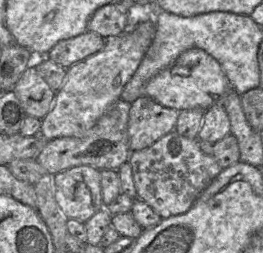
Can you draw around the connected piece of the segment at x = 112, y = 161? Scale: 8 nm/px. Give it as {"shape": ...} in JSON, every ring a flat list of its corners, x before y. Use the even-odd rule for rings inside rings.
{"shape":[[120,99,108,108,84,136,62,137,48,141,36,157,36,161,52,175,77,166,91,166,98,170,118,170,128,162,131,154,128,136,130,107,130,103]]}

